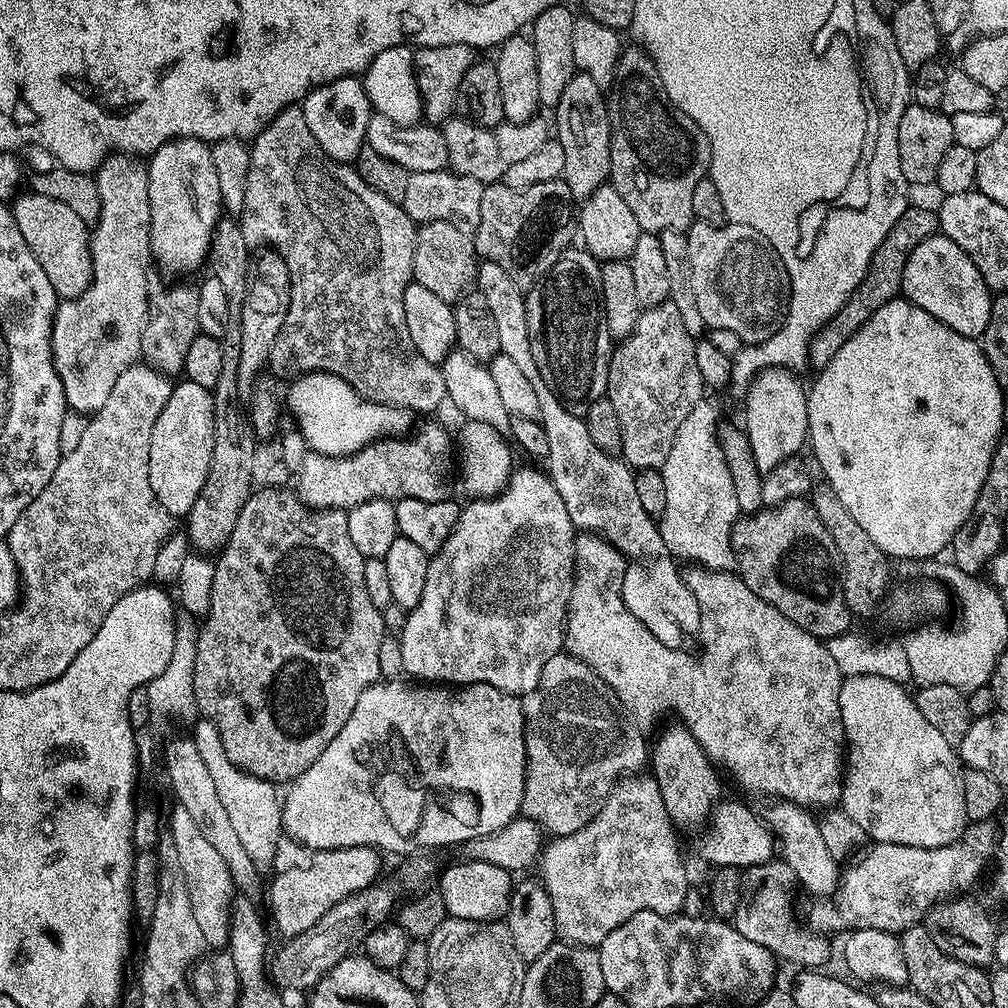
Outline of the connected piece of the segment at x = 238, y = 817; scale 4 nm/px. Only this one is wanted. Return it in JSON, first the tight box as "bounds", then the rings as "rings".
{"bounds":[190,717,283,866],"rings":[[[199,717],[197,721],[190,735],[198,749],[198,754],[202,757],[202,762],[206,763],[206,770],[209,771],[214,786],[217,787],[221,805],[225,808],[231,827],[235,829],[243,849],[250,858],[257,865],[265,866],[273,860],[278,840],[281,840],[283,833],[283,805],[279,791],[276,792],[277,787],[273,781],[250,775],[249,772],[234,766],[226,757],[218,728],[204,717]]]}

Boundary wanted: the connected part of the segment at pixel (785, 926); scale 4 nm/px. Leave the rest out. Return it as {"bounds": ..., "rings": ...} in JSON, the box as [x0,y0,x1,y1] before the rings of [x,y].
{"bounds":[734,858,828,970],"rings":[[[779,858],[767,860],[764,864],[755,864],[753,868],[747,869],[740,903],[736,907],[734,926],[746,938],[771,948],[777,957],[785,956],[796,964],[804,964],[800,966],[805,969],[816,970],[823,965],[820,963],[823,962],[824,951],[828,948],[824,941],[827,939],[811,931],[799,932],[792,928],[792,912],[788,909],[788,887],[796,883],[797,878],[790,866],[786,866],[786,862]]]}

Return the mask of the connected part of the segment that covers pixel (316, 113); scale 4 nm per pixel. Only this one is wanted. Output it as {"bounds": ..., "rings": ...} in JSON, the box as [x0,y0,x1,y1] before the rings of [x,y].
{"bounds":[302,76,374,162],"rings":[[[343,76],[337,80],[332,80],[328,84],[323,84],[320,88],[313,88],[302,101],[306,126],[310,126],[310,134],[318,138],[318,146],[322,146],[324,153],[330,158],[341,162],[355,161],[361,148],[366,144],[366,126],[374,114],[374,109],[363,83],[356,76]]]}

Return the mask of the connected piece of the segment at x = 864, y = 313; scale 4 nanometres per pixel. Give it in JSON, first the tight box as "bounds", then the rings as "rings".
{"bounds":[808,206,938,369],"rings":[[[910,206],[904,211],[902,218],[898,218],[898,222],[890,230],[890,234],[886,234],[882,246],[878,246],[867,274],[850,294],[842,310],[838,310],[838,314],[834,314],[834,318],[830,318],[830,322],[826,322],[826,326],[822,326],[822,330],[814,334],[814,338],[808,343],[808,363],[813,369],[824,368],[826,362],[830,362],[830,358],[834,358],[834,354],[842,350],[843,344],[868,321],[870,314],[874,314],[874,310],[879,310],[881,306],[886,306],[886,302],[897,299],[901,295],[902,274],[906,270],[906,262],[914,246],[918,246],[918,242],[926,238],[937,235],[937,232],[938,216],[933,209],[931,212],[928,208]]]}

